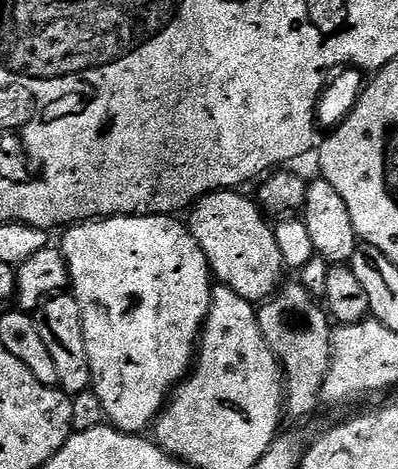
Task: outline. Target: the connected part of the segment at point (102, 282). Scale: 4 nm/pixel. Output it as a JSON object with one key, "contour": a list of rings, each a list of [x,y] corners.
{"contour":[[[110,215],[107,219],[88,219],[86,223],[76,223],[62,232],[64,235],[61,250],[71,274],[69,287],[77,305],[81,305],[81,321],[85,329],[85,349],[89,353],[93,390],[100,398],[106,422],[119,431],[127,432],[128,435],[146,432],[146,427],[148,430],[159,418],[159,413],[168,402],[173,388],[187,378],[197,355],[197,344],[203,322],[207,319],[211,308],[213,290],[211,267],[207,263],[205,253],[201,253],[201,245],[197,245],[197,237],[193,237],[190,226],[179,219],[182,218],[169,215]]]}

